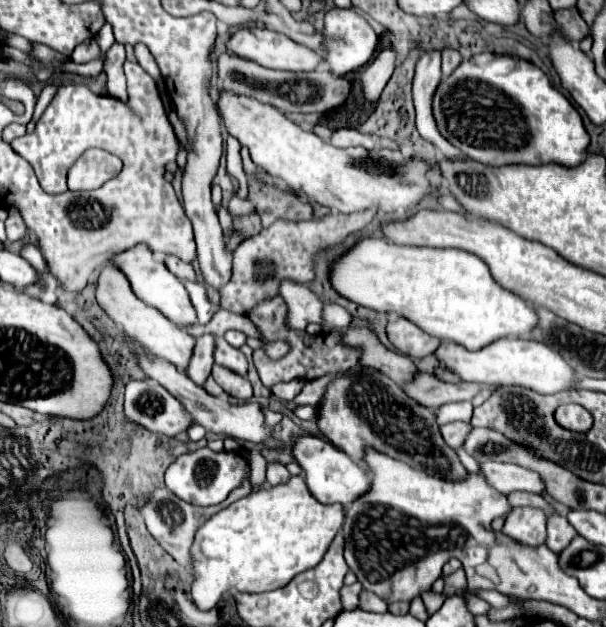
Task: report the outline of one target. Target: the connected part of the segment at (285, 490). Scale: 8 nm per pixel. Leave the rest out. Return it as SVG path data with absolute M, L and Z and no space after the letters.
M291 476L285 484L279 484L275 488L265 488L257 492L253 490L249 496L237 500L225 510L219 510L199 528L195 536L195 546L191 550L195 576L191 588L193 602L199 610L211 610L219 602L223 592L269 592L287 586L297 574L315 568L323 560L329 544L343 524L343 516L345 514L341 504L325 506L317 502L307 490L301 476Z

